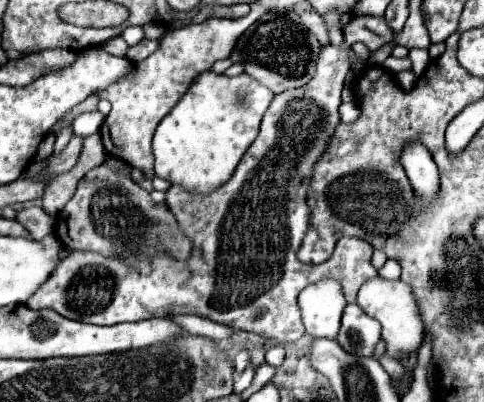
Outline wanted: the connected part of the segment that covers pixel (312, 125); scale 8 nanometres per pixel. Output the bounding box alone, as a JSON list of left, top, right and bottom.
[26,16,394,342]

